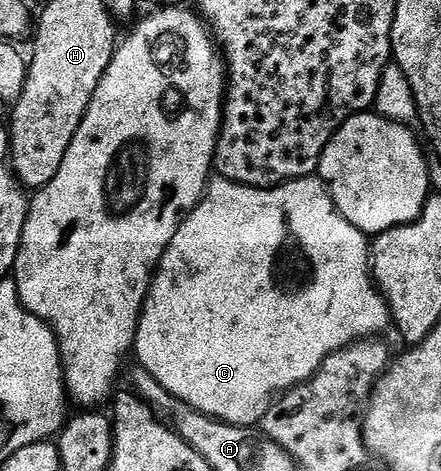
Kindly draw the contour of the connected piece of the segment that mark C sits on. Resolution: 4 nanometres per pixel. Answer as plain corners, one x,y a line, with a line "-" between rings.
211,179
205,196
180,226
180,230
176,230
176,238
172,238
168,250
162,255
162,261
158,263
158,271
150,283
150,292
138,323
137,347
142,347
150,355
148,367
156,382
160,382
160,386
164,386
164,390
176,398
188,402
194,411
203,412
226,424
245,428
257,425
277,397
311,380
333,352
339,352
357,340
381,337
382,331
391,327
390,308
374,283
370,266
371,247
366,233
352,226
352,222
338,213
338,207
321,179
289,180
277,188
249,188
231,180

